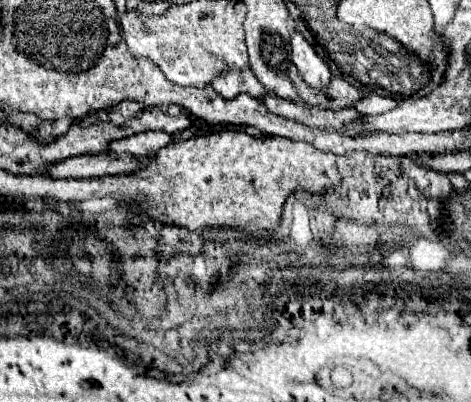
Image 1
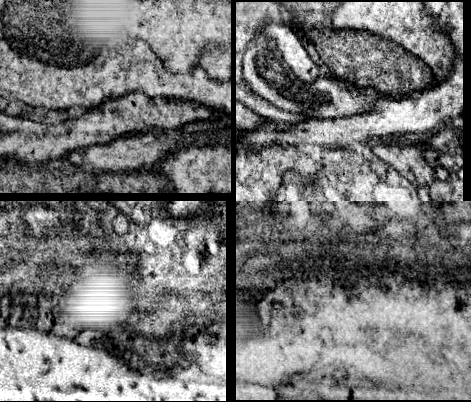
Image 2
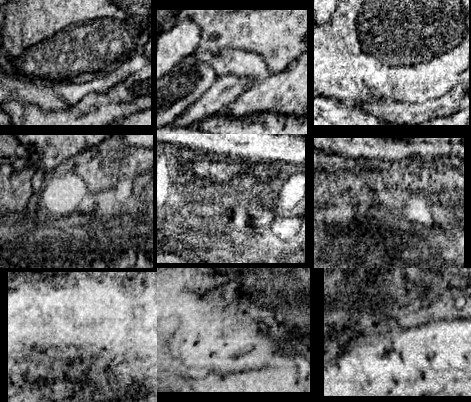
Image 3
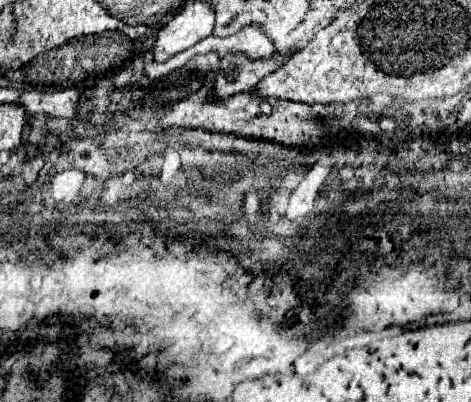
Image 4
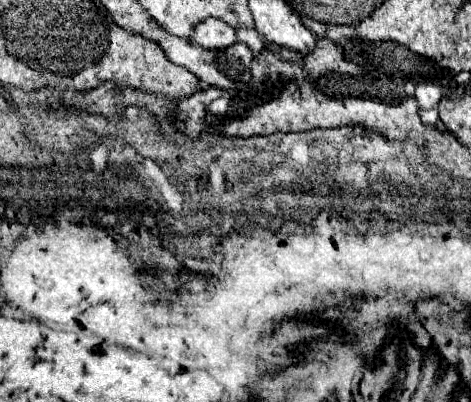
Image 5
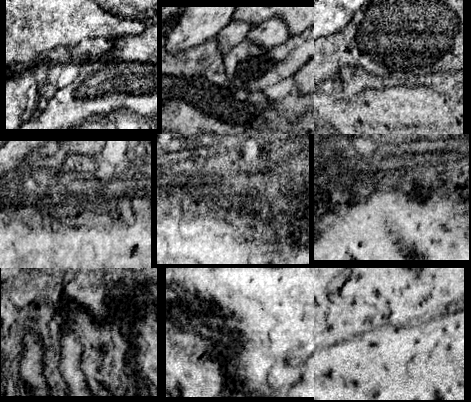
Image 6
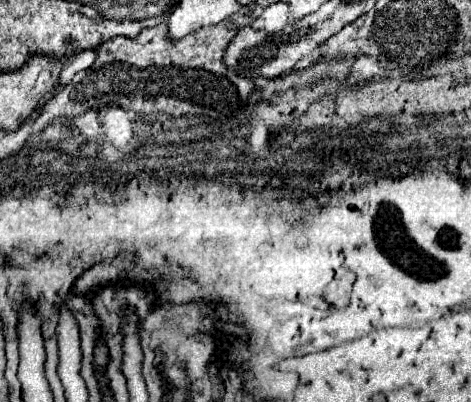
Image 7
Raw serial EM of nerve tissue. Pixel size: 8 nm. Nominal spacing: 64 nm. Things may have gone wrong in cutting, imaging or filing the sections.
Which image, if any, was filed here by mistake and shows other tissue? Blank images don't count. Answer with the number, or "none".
none

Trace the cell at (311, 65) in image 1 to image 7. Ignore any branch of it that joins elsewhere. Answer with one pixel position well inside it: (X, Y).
(208, 1)

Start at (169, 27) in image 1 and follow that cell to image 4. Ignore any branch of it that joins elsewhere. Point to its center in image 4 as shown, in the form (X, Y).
(290, 17)

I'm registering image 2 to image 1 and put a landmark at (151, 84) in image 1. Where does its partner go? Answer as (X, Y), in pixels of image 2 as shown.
(146, 76)

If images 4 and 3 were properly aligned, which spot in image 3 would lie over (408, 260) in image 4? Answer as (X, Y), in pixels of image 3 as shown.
(401, 263)

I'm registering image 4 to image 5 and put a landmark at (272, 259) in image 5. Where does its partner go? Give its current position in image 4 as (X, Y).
(198, 259)

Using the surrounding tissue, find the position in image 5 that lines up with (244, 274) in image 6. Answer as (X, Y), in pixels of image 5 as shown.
(234, 279)

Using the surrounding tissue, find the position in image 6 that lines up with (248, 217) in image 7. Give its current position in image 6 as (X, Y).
(242, 213)

